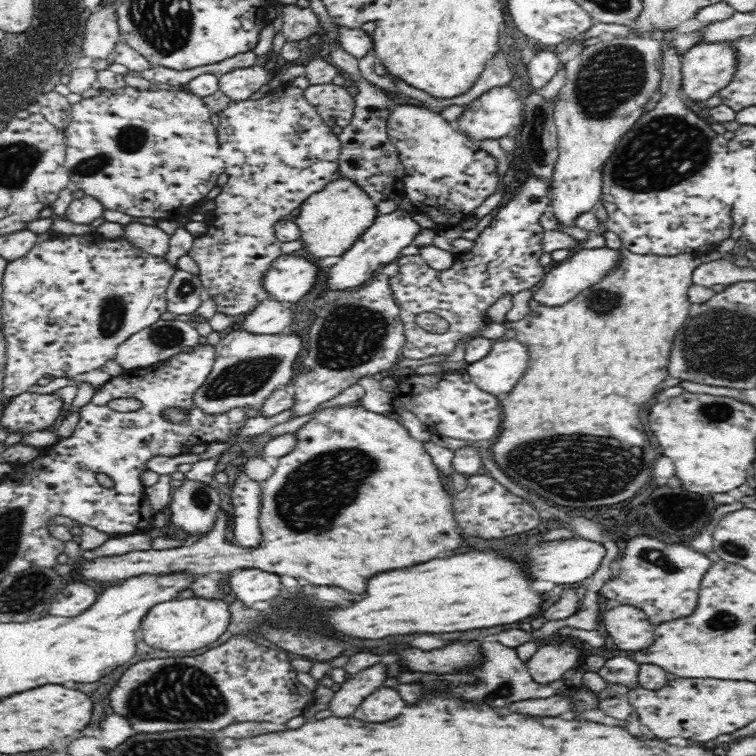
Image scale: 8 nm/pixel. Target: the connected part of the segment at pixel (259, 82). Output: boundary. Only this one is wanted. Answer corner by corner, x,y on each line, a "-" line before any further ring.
262,66
238,68
219,75
218,87
233,101
248,100
261,86
268,84
268,72

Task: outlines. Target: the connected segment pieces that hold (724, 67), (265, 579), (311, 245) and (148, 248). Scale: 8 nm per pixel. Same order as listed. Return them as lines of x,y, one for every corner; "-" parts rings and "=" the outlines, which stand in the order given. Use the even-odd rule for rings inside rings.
733,42
719,44
700,44
692,46
681,56
682,93
694,102
708,100
731,83
736,68
736,51
=
244,568
233,573
225,590
232,598
240,598
247,606
264,605
278,596
281,577
258,568
=
338,175
333,181
324,184
320,192
311,194
299,206
300,214
294,218
294,222
300,229
304,248
309,250
310,254
323,258
344,254
374,222
377,203
356,181
=
133,222
124,226
123,229
123,237
146,252
164,257
169,250
171,235
160,229
158,225

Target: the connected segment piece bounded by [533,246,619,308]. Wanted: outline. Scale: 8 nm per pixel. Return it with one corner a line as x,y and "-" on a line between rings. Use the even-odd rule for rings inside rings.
606,246
594,249
580,248
573,251
566,260
549,267
543,278
544,282
538,286
538,290
533,294
533,300
542,306
550,308
562,306
562,304
572,300
572,297
575,297
583,288
601,279
605,272
609,271
617,263
618,257
617,250

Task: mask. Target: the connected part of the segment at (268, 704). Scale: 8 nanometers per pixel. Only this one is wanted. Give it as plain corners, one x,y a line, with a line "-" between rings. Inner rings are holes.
232,638
226,644
200,654
198,658
184,656
139,661
126,669
124,676
118,680
118,686
112,690
112,708
126,716
136,732
189,728
216,731
235,722
286,722
294,716
300,716
304,706
307,709
314,700
314,692
308,692
300,685
298,672
290,661
284,652
268,650
244,638

